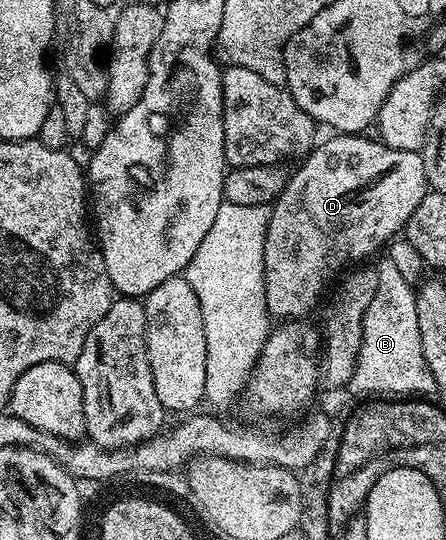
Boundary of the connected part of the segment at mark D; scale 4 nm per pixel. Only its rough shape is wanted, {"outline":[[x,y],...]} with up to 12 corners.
{"outline":[[337,133],[291,171],[264,245],[269,315],[403,231],[423,153]]}

